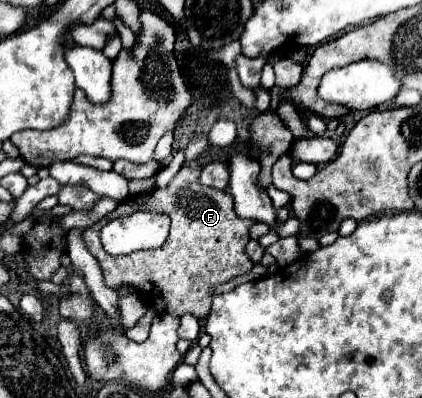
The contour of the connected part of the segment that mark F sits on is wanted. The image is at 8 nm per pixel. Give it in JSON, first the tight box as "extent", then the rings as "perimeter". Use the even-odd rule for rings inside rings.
{"extent":[82,153,252,319],"perimeter":[[[210,153],[200,155],[194,161],[188,161],[182,165],[182,169],[176,173],[176,177],[168,183],[164,189],[154,189],[148,195],[138,195],[134,199],[122,201],[110,215],[94,223],[90,229],[82,233],[82,239],[86,241],[86,247],[100,263],[104,281],[108,287],[118,289],[122,285],[134,285],[134,289],[148,297],[146,303],[150,309],[156,311],[156,315],[162,313],[174,313],[176,317],[182,317],[184,313],[194,315],[196,319],[204,319],[210,311],[212,295],[210,287],[230,281],[234,277],[246,275],[252,269],[252,261],[246,255],[246,245],[250,241],[248,229],[252,225],[250,219],[240,219],[234,213],[232,195],[220,189],[204,187],[200,185],[200,169],[212,161]],[[136,211],[156,211],[166,213],[172,219],[170,235],[164,241],[162,247],[152,251],[138,251],[134,255],[118,255],[112,257],[102,249],[100,243],[100,229],[124,215],[132,215]]]}

